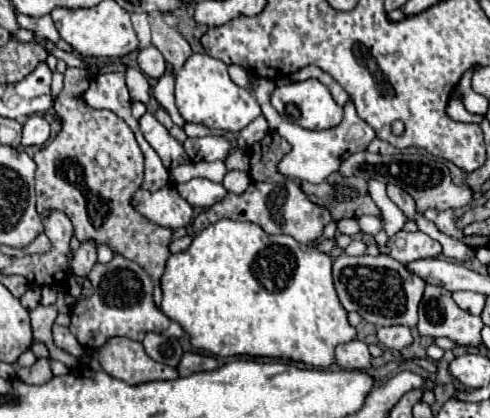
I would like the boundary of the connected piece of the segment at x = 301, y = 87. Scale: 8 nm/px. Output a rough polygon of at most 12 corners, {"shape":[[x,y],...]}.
{"shape":[[316,79],[276,87],[272,107],[304,129],[330,129],[342,107]]}

